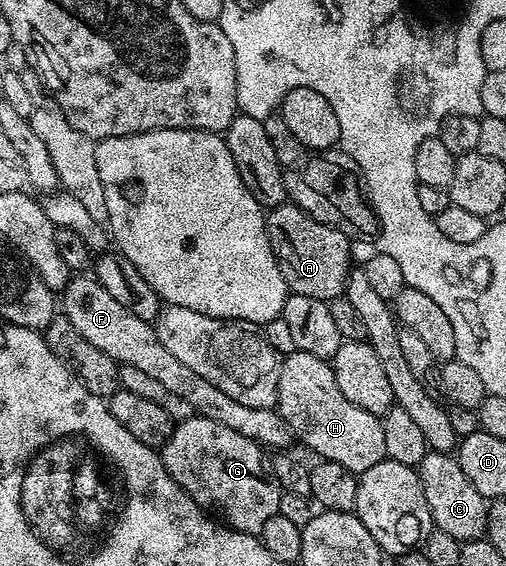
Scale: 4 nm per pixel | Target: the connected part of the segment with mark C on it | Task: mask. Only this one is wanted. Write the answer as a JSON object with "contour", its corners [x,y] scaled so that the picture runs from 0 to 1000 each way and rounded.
{"contour":[[[842,800],[832,820],[822,823],[836,853],[836,875],[844,875],[844,896],[852,903],[852,917],[862,933],[883,938],[901,956],[939,956],[960,947],[966,931],[966,892],[939,860],[931,860],[931,846],[915,839],[915,825],[907,825],[895,800]]]}

